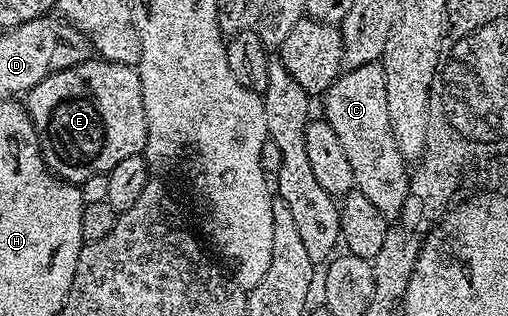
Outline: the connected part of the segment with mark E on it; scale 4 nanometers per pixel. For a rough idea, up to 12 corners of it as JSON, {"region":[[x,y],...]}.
{"region":[[89,58],[26,94],[40,157],[79,186],[146,146],[139,71]]}

